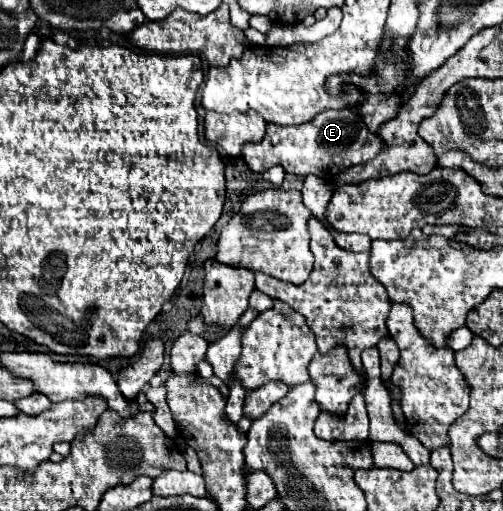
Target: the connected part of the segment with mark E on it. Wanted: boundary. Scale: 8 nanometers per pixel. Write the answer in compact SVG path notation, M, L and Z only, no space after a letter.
M343 108L343 110L325 110L317 114L311 122L299 126L267 124L265 140L261 140L259 144L245 144L241 150L241 158L251 172L259 174L279 164L287 174L303 178L307 174L315 174L325 178L325 156L347 168L375 158L381 148L383 142L379 140L379 136L371 134L363 124L363 120L351 108Z

